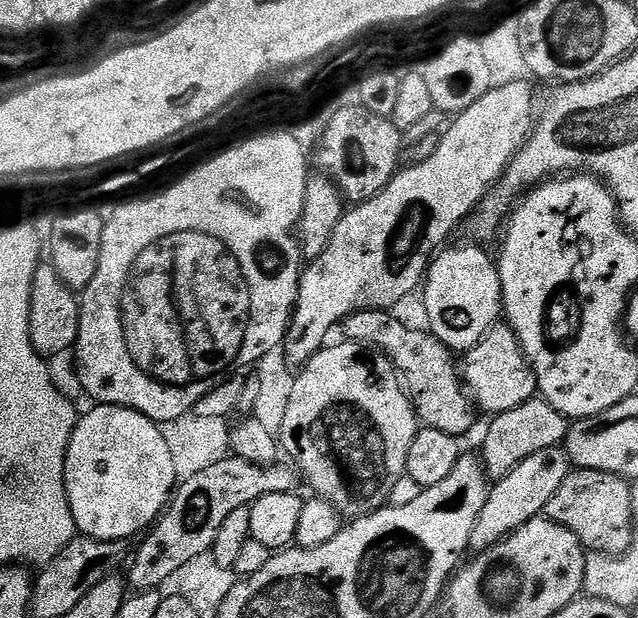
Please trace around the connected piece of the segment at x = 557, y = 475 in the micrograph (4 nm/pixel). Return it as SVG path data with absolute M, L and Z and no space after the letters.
M561 446L539 450L539 454L523 458L523 462L519 462L519 466L511 470L511 474L490 487L487 502L483 502L483 511L475 522L475 530L471 530L470 549L474 553L485 552L519 530L519 526L538 519L544 513L547 502L551 502L555 490L563 486L563 478L567 478L570 471L569 455Z

